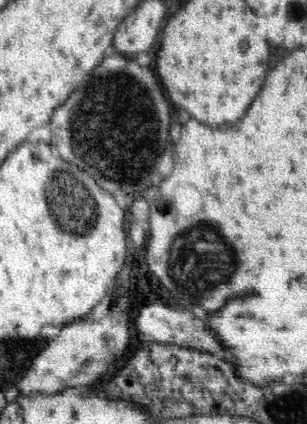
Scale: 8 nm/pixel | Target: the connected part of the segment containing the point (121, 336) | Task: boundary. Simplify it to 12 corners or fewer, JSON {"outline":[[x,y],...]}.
{"outline":[[112,298],[98,322],[72,321],[30,364],[22,394],[91,385],[130,346]]}

